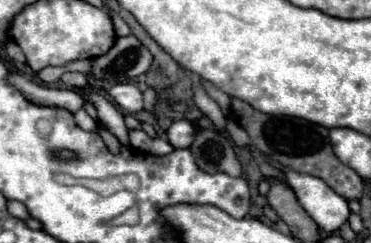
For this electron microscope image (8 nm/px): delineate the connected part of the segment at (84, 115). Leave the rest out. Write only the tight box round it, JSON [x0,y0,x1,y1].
[74,108,98,132]

